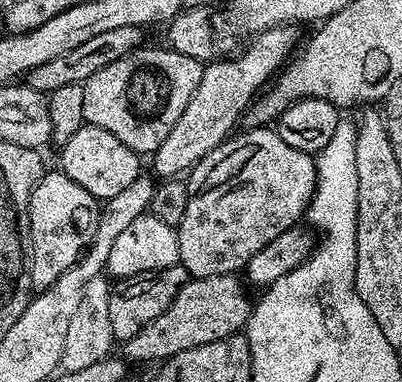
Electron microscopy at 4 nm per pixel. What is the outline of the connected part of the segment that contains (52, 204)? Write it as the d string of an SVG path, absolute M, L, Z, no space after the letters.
M63 171L45 172L30 195L30 239L32 262L30 279L33 290L44 290L57 282L70 267L79 263L98 228L101 202L86 187L81 187Z

